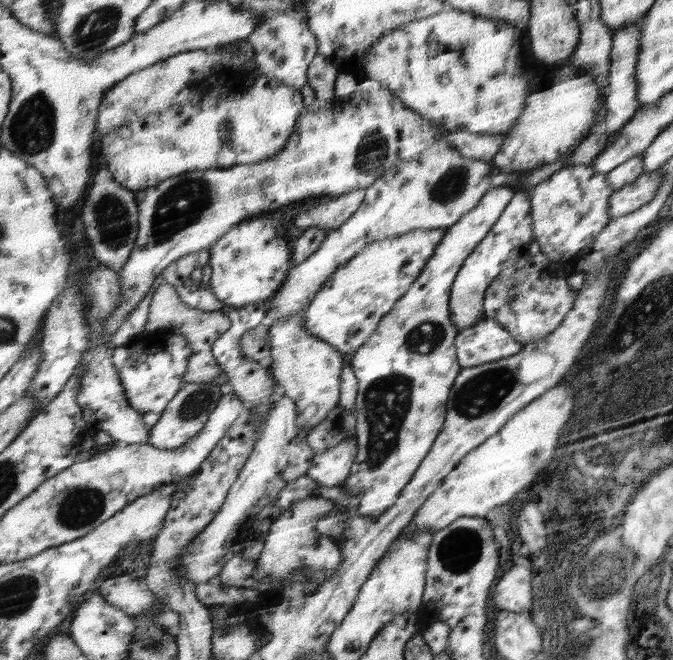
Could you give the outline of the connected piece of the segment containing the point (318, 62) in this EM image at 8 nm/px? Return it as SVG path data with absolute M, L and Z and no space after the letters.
M318 55L308 69L307 85L314 90L315 96L318 99L336 99L335 87L339 74L339 69L335 64L324 55Z

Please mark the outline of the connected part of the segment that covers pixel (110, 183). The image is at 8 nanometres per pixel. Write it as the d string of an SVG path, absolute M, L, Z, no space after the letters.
M104 166L92 177L89 191L81 206L81 221L86 223L87 235L91 238L92 256L118 273L130 260L138 240L136 232L139 232L139 228L136 220L139 208L136 208L134 200L137 198L134 198L134 193L126 190L126 187L122 188L120 183L116 184L112 177L113 174Z

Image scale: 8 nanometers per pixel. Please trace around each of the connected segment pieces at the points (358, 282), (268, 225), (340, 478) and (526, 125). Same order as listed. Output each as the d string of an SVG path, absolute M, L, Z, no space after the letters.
M420 229L402 237L385 238L365 246L364 250L337 268L337 272L321 285L303 316L307 331L331 343L340 353L356 353L376 330L382 317L393 310L394 303L415 284L436 247L442 242L445 232L446 229Z
M252 218L249 221L240 222L240 225L234 226L219 238L209 251L212 267L211 289L214 290L215 297L220 299L220 302L226 302L228 306L234 308L243 308L251 302L260 300L269 301L282 288L289 273L288 270L294 266L293 262L290 262L290 244L288 244L286 226L272 218Z
M350 436L335 448L326 450L322 454L315 454L307 475L328 488L340 485L349 475L356 453L358 453L357 442L354 442L354 436Z
M574 70L574 74L578 76L528 96L526 108L511 126L510 133L504 136L506 139L501 149L490 162L495 172L512 173L518 170L530 173L538 166L554 164L563 160L573 146L580 145L591 133L591 125L597 118L601 104L598 86L594 82L594 76L582 74L578 70Z

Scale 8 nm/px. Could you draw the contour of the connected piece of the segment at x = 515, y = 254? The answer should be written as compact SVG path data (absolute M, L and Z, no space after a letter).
M524 191L516 192L502 216L495 222L491 233L484 237L481 244L463 262L462 268L451 288L450 309L452 323L458 331L471 327L483 320L483 300L490 284L511 264L518 262L528 253L530 244L535 240L532 229L531 202Z

